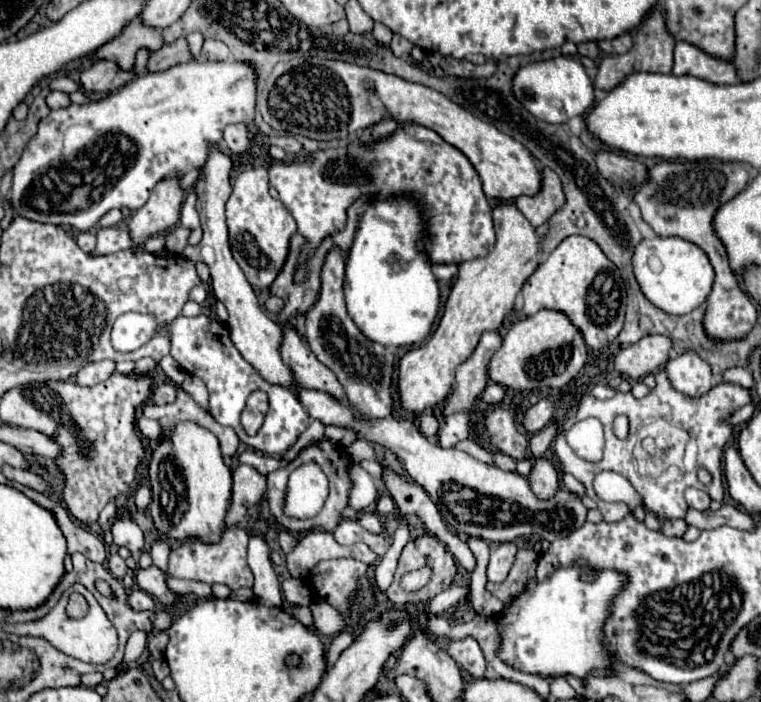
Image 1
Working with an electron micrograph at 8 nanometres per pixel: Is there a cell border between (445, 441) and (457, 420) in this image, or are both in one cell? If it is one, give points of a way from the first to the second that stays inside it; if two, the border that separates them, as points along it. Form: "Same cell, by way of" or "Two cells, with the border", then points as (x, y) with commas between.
Same cell, by way of (449, 435)

